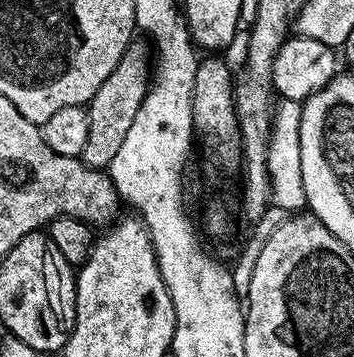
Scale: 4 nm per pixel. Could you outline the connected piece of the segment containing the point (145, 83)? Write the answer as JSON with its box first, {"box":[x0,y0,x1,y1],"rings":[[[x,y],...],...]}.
{"box":[81,41,153,171],"rings":[[[132,41],[125,49],[121,61],[117,61],[117,69],[113,69],[113,73],[109,73],[109,77],[101,81],[101,89],[97,89],[91,102],[86,104],[89,134],[81,158],[83,163],[94,171],[110,168],[113,157],[117,157],[117,152],[125,142],[134,119],[137,118],[137,109],[141,109],[141,101],[145,101],[153,82],[153,51],[148,47],[139,41]]]}

